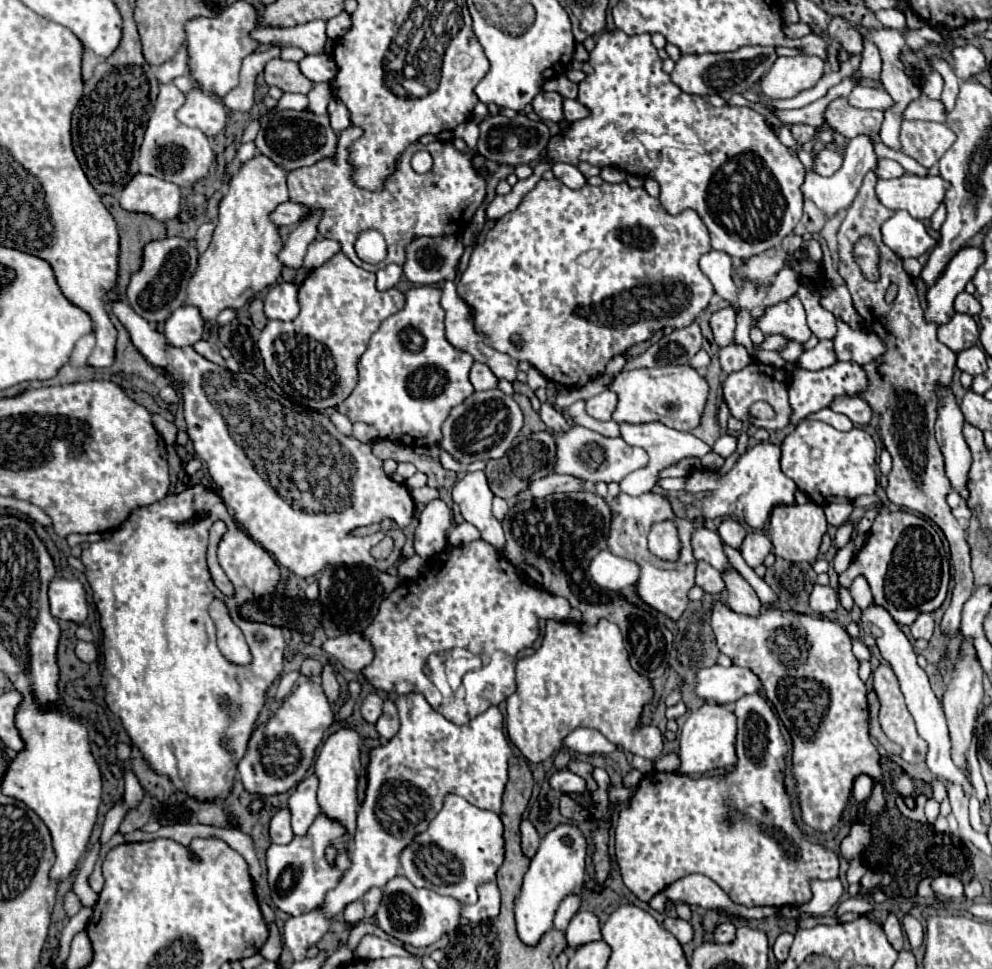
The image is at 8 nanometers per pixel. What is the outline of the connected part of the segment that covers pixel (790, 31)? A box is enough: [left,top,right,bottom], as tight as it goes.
[784,22,812,38]

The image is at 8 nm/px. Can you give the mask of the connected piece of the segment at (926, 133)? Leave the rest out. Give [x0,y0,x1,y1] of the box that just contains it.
[900,120,956,168]

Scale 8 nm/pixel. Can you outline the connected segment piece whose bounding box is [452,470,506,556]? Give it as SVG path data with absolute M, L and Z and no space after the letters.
M482 470L468 472L460 478L452 490L452 500L460 506L460 512L466 522L474 524L480 532L480 538L494 546L502 556L506 556L506 538L500 522L492 514L492 490L488 478Z

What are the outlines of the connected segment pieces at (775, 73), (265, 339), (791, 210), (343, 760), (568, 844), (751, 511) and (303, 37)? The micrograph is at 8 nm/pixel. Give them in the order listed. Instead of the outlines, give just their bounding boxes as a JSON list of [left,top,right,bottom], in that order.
[[760,54,826,98],[258,252,406,410],[546,30,804,256],[314,728,360,840],[516,824,586,946],[686,440,798,530],[252,20,326,54]]

